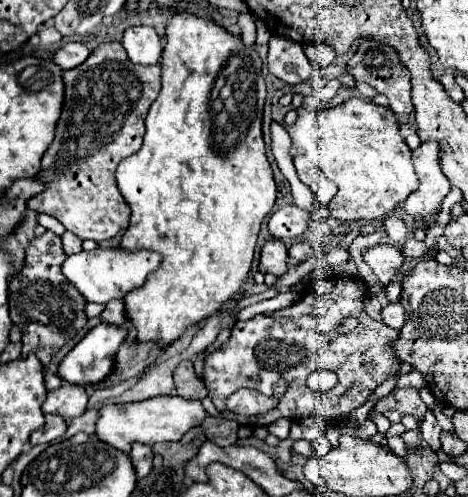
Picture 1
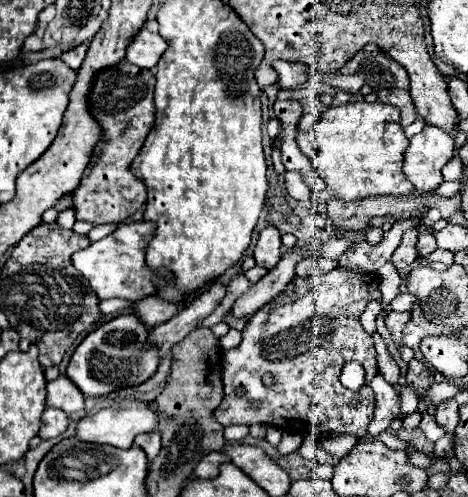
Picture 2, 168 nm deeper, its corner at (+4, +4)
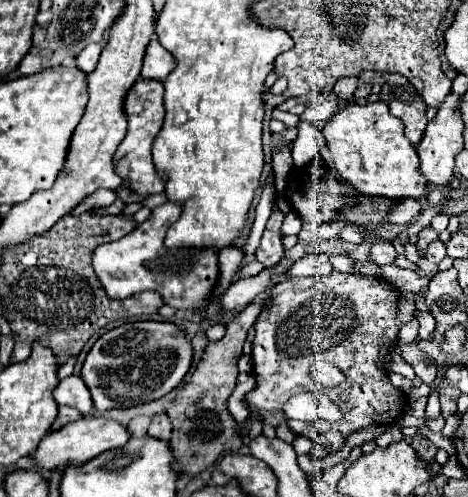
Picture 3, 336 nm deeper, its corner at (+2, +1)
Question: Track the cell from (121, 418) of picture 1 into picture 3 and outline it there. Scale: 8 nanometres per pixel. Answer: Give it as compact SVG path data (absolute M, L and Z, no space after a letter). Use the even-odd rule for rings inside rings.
M82 417L74 423L68 423L66 427L58 429L58 431L50 431L44 435L42 443L38 445L38 449L34 453L30 453L30 457L36 461L36 465L44 471L54 471L54 469L64 469L68 465L82 465L88 463L90 459L94 459L96 455L108 451L108 449L116 449L116 447L124 447L130 439L130 433L124 425L112 421L112 419L104 419L104 417Z

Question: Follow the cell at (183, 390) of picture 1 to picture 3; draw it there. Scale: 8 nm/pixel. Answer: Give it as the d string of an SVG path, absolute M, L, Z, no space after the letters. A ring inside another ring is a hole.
M250 303L242 313L238 313L230 325L226 327L226 335L210 343L206 347L206 353L202 361L198 363L198 369L190 377L190 381L184 385L180 395L176 397L174 405L168 409L168 417L174 425L170 447L176 455L176 467L178 471L198 475L212 463L216 463L218 457L228 453L238 453L242 447L242 439L236 431L236 421L228 411L228 397L232 395L238 379L238 367L236 361L242 355L242 345L246 341L248 329L256 323L258 315L262 311L262 305Z

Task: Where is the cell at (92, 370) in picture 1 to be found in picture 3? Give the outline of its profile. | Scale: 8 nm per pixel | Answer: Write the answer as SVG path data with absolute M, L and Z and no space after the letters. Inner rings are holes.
M136 321L124 323L104 333L88 353L82 379L86 381L98 411L116 407L134 407L156 401L180 385L190 371L194 349L174 323L168 321Z

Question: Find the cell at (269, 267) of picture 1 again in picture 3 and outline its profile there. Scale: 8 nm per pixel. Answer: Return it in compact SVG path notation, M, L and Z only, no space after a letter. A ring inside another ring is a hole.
M274 209L272 217L268 219L268 225L264 229L264 235L260 239L260 245L256 249L256 259L260 263L264 263L264 267L276 267L278 261L284 255L284 247L282 247L282 235L280 235L280 225L284 221L284 215Z

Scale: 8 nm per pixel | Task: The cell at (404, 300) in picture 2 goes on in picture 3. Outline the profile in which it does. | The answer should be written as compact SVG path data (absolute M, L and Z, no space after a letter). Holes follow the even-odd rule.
M418 313L418 321L420 321L420 333L418 333L418 339L424 339L424 341L430 341L432 335L434 335L434 317L430 313Z

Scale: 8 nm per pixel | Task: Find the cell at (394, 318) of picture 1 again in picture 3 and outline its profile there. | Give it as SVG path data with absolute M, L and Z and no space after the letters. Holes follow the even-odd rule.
M414 317L410 323L406 323L398 333L398 343L412 343L418 335L418 319Z

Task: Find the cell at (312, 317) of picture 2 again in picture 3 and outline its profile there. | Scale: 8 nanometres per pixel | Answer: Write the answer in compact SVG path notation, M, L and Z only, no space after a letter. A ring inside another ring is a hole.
M332 271L322 279L318 289L284 291L274 297L262 309L254 325L256 339L252 345L252 365L256 389L246 395L248 403L262 413L264 423L278 425L286 421L296 435L306 435L314 445L326 447L332 453L342 449L346 437L362 427L392 425L406 409L408 397L394 389L388 373L378 367L378 357L392 353L398 341L398 295L396 287L382 277ZM316 361L332 361L342 369L346 381L336 389L320 387L310 375L310 367ZM300 391L326 393L340 407L342 419L336 423L300 423L286 419L282 407Z

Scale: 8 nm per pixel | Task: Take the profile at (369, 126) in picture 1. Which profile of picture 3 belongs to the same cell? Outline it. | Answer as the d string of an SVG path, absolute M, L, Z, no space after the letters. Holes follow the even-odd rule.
M384 101L344 107L326 123L324 137L336 171L362 195L400 201L404 197L420 199L426 193L428 183L418 171L416 147L404 137L404 123L388 113Z

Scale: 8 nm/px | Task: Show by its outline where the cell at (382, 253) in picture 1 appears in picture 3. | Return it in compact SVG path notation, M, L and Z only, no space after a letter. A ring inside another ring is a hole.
M426 227L426 229L424 229L420 235L418 235L418 243L416 243L418 251L424 255L424 251L426 251L428 243L432 243L434 239L438 239L438 233L436 233L432 227Z

